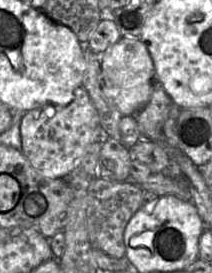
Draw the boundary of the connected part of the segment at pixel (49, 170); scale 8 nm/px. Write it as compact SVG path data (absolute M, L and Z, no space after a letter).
M83 86L74 91L73 100L66 106L46 105L41 109L24 112L20 123L21 152L31 166L46 178L60 179L69 175L80 163L90 144L101 137L97 110Z

